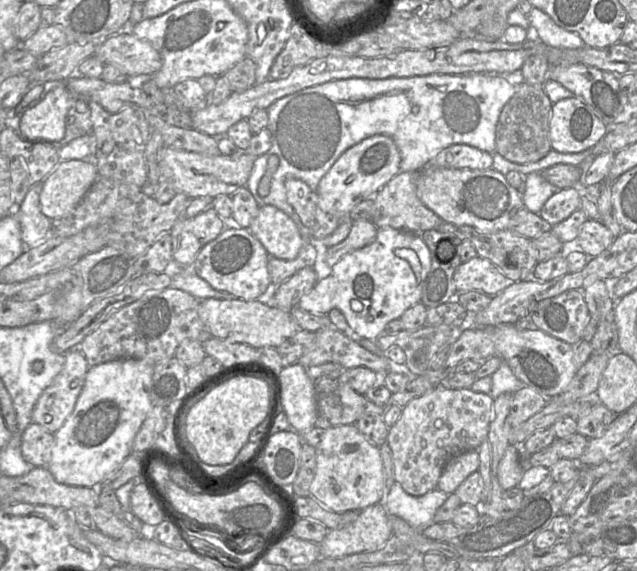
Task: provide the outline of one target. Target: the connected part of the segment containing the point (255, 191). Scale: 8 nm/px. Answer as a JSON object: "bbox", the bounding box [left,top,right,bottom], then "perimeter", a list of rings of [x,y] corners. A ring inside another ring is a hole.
{"bbox":[246,73,591,241],"perimeter":[[[490,73],[431,74],[425,76],[368,79],[347,78],[333,80],[302,89],[275,101],[267,110],[267,128],[271,133],[271,147],[263,155],[255,158],[252,171],[246,183],[260,207],[272,205],[287,214],[297,225],[305,241],[311,233],[287,201],[284,183],[288,178],[297,178],[316,190],[320,180],[330,170],[336,160],[347,149],[362,140],[377,134],[391,137],[401,157],[400,172],[421,171],[430,159],[452,144],[467,144],[493,155],[492,168],[507,174],[518,171],[524,175],[526,185],[522,194],[524,207],[539,213],[545,202],[559,189],[548,182],[541,171],[556,164],[580,165],[591,155],[591,148],[578,153],[561,153],[551,149],[536,162],[515,163],[496,152],[495,130],[504,105],[513,97],[516,88],[504,76]]]}

